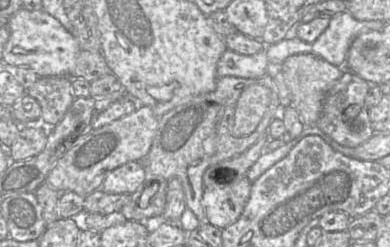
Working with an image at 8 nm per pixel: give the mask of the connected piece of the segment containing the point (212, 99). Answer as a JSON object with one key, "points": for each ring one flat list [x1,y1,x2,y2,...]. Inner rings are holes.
{"points":[[265,74,259,78,241,78,224,76,217,79,214,91,193,97,178,105,158,119,158,128,152,146,146,158,141,161,147,173,146,180,172,178,180,180,186,200,186,206,198,218,206,222,203,207,203,175,206,169,219,162,242,154,258,139,268,132,268,128,280,107,278,89,273,79],[264,86,270,91,271,101,259,125,248,136,234,137,231,134,237,101,244,87]]}

